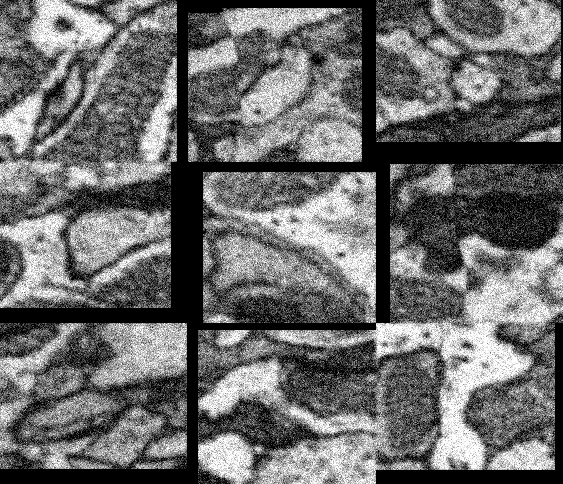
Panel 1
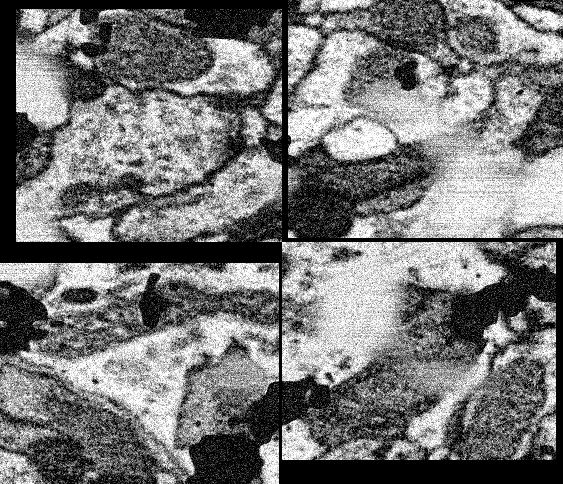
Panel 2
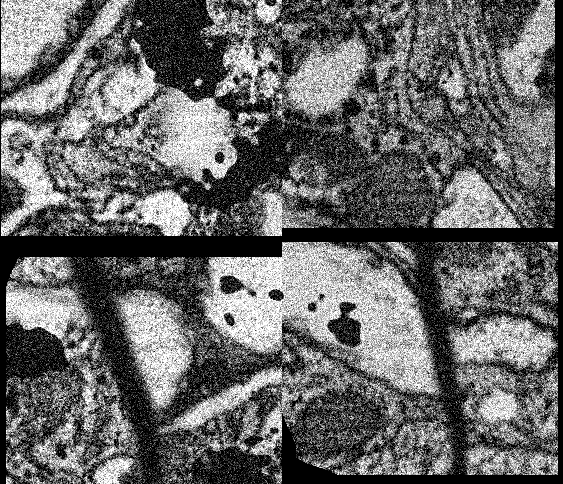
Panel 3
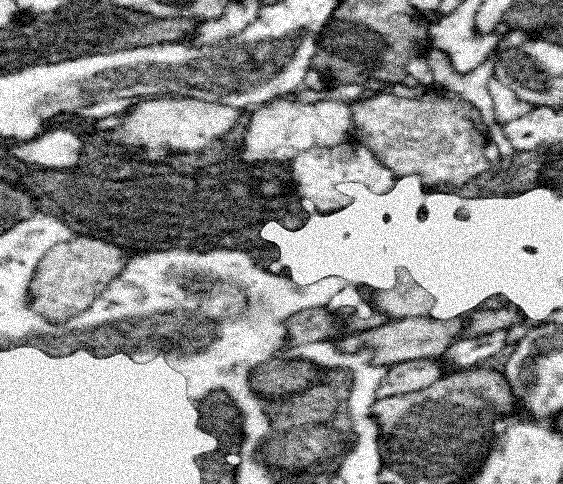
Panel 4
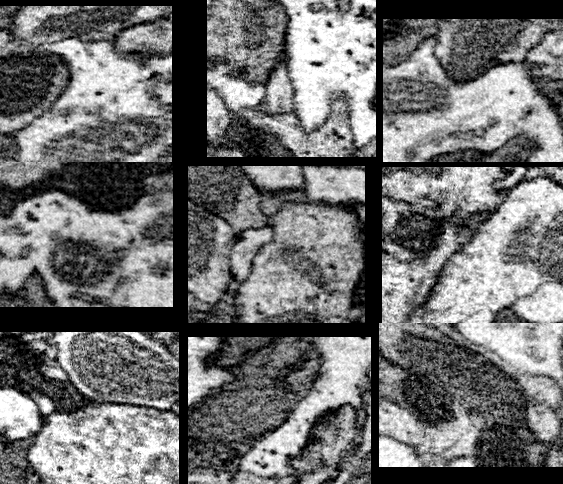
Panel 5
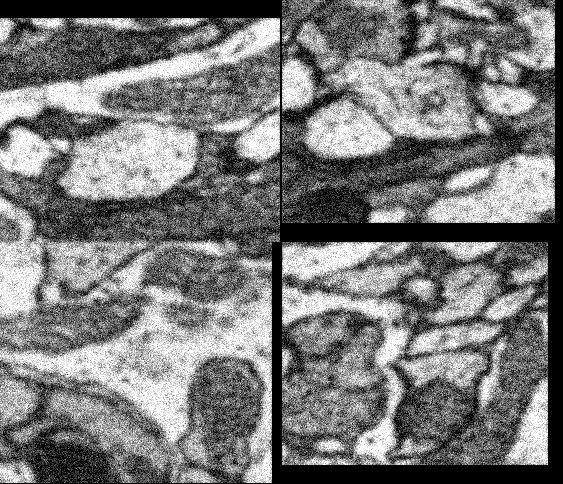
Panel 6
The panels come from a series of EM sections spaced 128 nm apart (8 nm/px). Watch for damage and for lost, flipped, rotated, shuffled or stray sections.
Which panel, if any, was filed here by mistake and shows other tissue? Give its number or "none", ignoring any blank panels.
3

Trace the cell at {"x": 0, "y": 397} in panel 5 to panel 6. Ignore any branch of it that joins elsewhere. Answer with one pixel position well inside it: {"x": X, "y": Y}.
{"x": 223, "y": 89}

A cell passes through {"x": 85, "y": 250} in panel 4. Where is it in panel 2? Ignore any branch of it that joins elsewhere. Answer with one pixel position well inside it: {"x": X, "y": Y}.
{"x": 356, "y": 75}

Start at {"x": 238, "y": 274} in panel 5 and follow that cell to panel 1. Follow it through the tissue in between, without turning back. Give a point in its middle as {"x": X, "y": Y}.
{"x": 476, "y": 84}

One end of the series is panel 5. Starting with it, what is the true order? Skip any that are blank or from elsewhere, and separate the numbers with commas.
5, 2, 1, 6, 4

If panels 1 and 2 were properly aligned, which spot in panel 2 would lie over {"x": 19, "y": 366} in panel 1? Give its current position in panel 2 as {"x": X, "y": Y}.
{"x": 403, "y": 229}

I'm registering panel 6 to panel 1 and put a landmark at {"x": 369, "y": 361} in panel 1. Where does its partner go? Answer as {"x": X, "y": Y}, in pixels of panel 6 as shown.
{"x": 157, "y": 42}

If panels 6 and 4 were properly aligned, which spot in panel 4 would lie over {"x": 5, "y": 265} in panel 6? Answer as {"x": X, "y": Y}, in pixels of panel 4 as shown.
{"x": 27, "y": 260}

